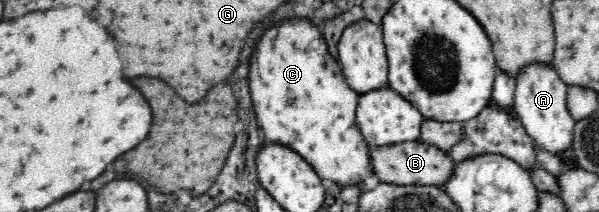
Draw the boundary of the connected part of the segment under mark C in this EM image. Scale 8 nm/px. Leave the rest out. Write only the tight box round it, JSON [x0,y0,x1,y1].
[250,21,374,189]

